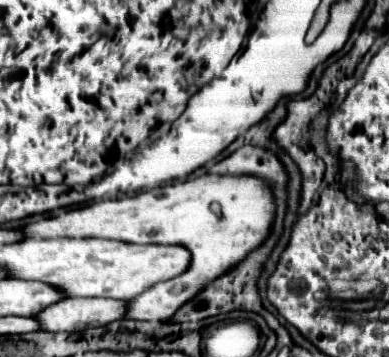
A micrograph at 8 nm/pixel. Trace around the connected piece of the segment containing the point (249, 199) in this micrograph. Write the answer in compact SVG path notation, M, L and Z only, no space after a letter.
M201 175L183 183L161 185L141 191L125 199L109 199L107 203L93 203L81 209L67 211L59 217L49 217L23 227L27 237L103 237L129 243L181 243L191 249L191 267L169 281L157 283L141 297L129 301L127 319L163 321L177 313L185 301L191 301L213 277L221 277L237 261L259 249L275 221L273 187L265 185L261 177L217 177Z

